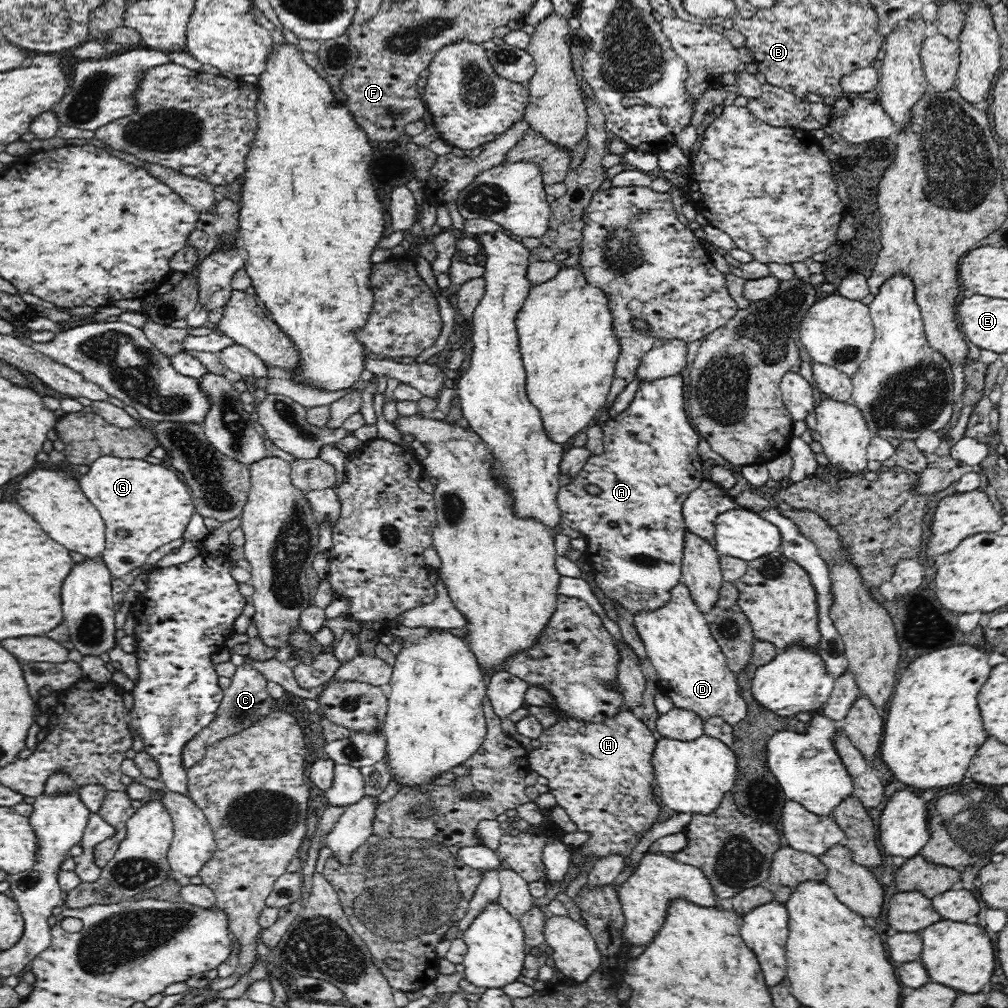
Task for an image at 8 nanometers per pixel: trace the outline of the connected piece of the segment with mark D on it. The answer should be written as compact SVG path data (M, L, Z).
M680 582L672 587L670 593L671 599L663 607L638 611L633 618L636 630L644 641L647 658L656 669L658 688L672 699L674 706L696 712L702 721L718 715L734 726L748 710L739 692L738 677L729 670L727 658L688 587Z

